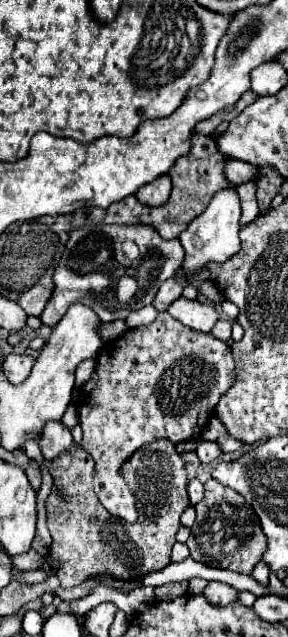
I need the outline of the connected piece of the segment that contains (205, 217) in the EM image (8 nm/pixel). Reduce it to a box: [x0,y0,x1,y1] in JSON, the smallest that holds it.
[180,187,242,275]

